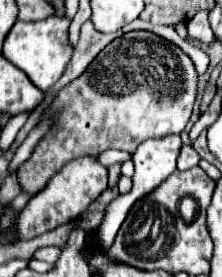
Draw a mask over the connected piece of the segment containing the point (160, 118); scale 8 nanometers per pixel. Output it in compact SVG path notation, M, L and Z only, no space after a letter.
M130 31L110 45L106 45L98 57L88 65L88 69L62 91L58 91L54 103L46 111L46 117L58 113L58 123L52 131L38 143L32 157L18 169L18 179L24 191L36 195L46 181L54 177L68 161L84 155L100 155L106 149L120 149L134 153L136 147L146 139L158 139L172 133L182 133L194 107L196 99L196 69L190 57L174 43L150 33L150 31Z

